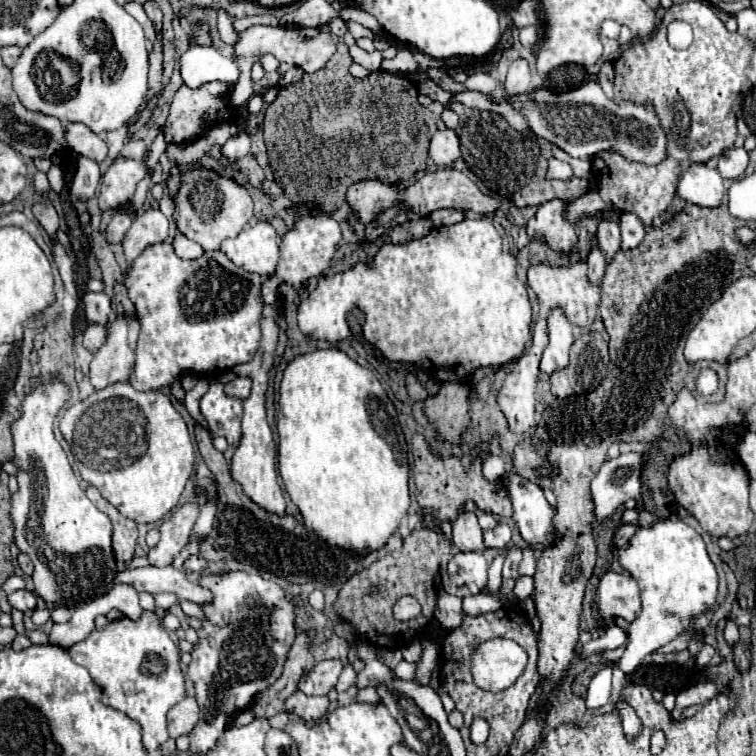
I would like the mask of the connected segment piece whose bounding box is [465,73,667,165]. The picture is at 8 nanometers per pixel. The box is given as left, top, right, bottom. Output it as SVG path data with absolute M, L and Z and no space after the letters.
M475 73L467 77L465 87L471 91L489 93L493 99L505 97L511 103L521 101L523 115L527 117L527 125L537 135L549 139L551 143L567 151L571 157L591 159L595 153L605 149L613 149L629 161L641 161L647 165L657 165L665 157L667 141L653 109L649 105L635 105L631 101L625 101L619 105L611 101L603 93L601 85L595 81L589 81L579 89L573 89L567 93L553 93L547 89L539 89L539 91L523 93L519 97L509 97L505 95L501 81L493 79L489 73Z

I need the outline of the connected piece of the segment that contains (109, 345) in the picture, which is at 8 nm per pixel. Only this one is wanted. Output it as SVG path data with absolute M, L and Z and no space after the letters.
M115 315L109 323L109 337L91 361L89 379L95 389L127 381L135 363L139 321L135 315Z

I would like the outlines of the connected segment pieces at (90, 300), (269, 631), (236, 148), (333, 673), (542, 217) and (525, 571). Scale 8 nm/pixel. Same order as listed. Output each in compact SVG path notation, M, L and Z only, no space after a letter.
M85 291L83 305L85 305L85 317L89 323L99 323L99 325L109 323L109 295Z
M233 571L219 577L205 575L201 577L199 585L211 589L215 595L213 603L203 607L207 621L203 621L203 629L197 631L201 637L201 643L195 645L195 651L191 653L193 661L189 665L189 677L195 683L197 703L201 709L201 719L189 733L189 743L191 743L189 749L193 753L203 755L217 743L217 739L225 731L225 723L229 723L237 713L247 709L261 691L265 691L275 679L281 677L283 663L293 645L297 629L293 621L295 617L293 603L285 599L285 593L277 583L265 581L261 575L251 575L243 571Z
M241 127L239 137L237 137L237 139L229 139L229 141L221 147L221 155L223 155L227 161L235 163L235 161L239 161L241 157L245 157L245 155L249 153L249 147L251 147L251 135L245 131L245 127Z
M339 659L319 661L311 667L311 673L299 683L299 689L305 695L327 695L331 687L335 687L339 673L343 671L343 663Z
M539 205L535 215L527 219L527 235L543 239L553 251L571 255L577 243L577 235L571 223L561 217L563 205Z
M529 547L523 549L523 561L519 565L519 573L521 575L533 575L535 573L535 565L537 565L535 555L537 555L535 549L529 549Z

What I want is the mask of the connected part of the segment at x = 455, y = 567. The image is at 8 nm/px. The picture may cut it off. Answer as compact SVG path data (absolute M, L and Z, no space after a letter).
M457 553L449 561L449 593L457 597L477 595L487 585L487 559L483 553Z

